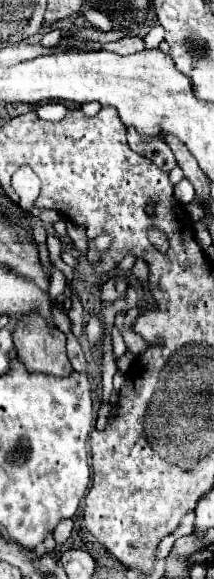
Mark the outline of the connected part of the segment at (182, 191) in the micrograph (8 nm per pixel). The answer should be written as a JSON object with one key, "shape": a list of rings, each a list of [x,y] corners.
{"shape":[[[184,178],[184,180],[180,180],[178,184],[176,184],[176,188],[174,188],[174,196],[176,196],[176,200],[180,202],[180,204],[188,204],[192,198],[194,198],[194,188],[192,188],[192,184]]]}

